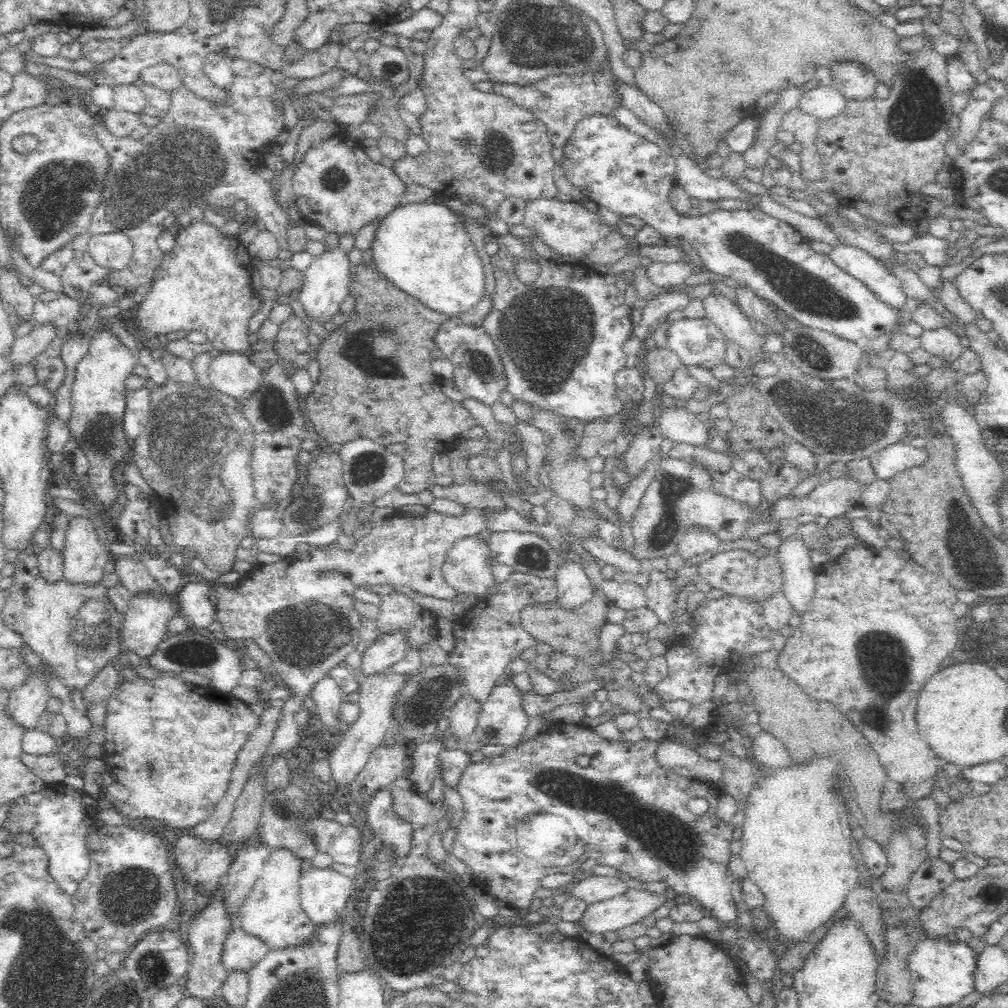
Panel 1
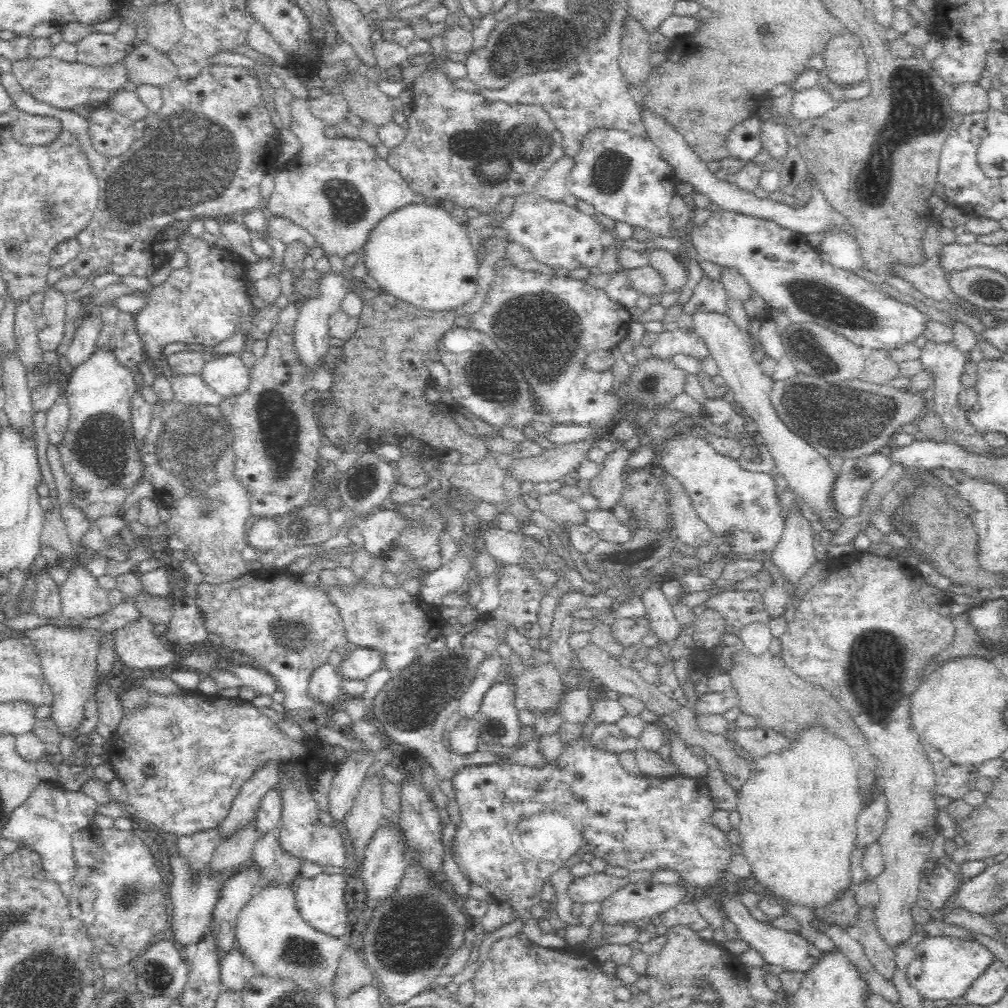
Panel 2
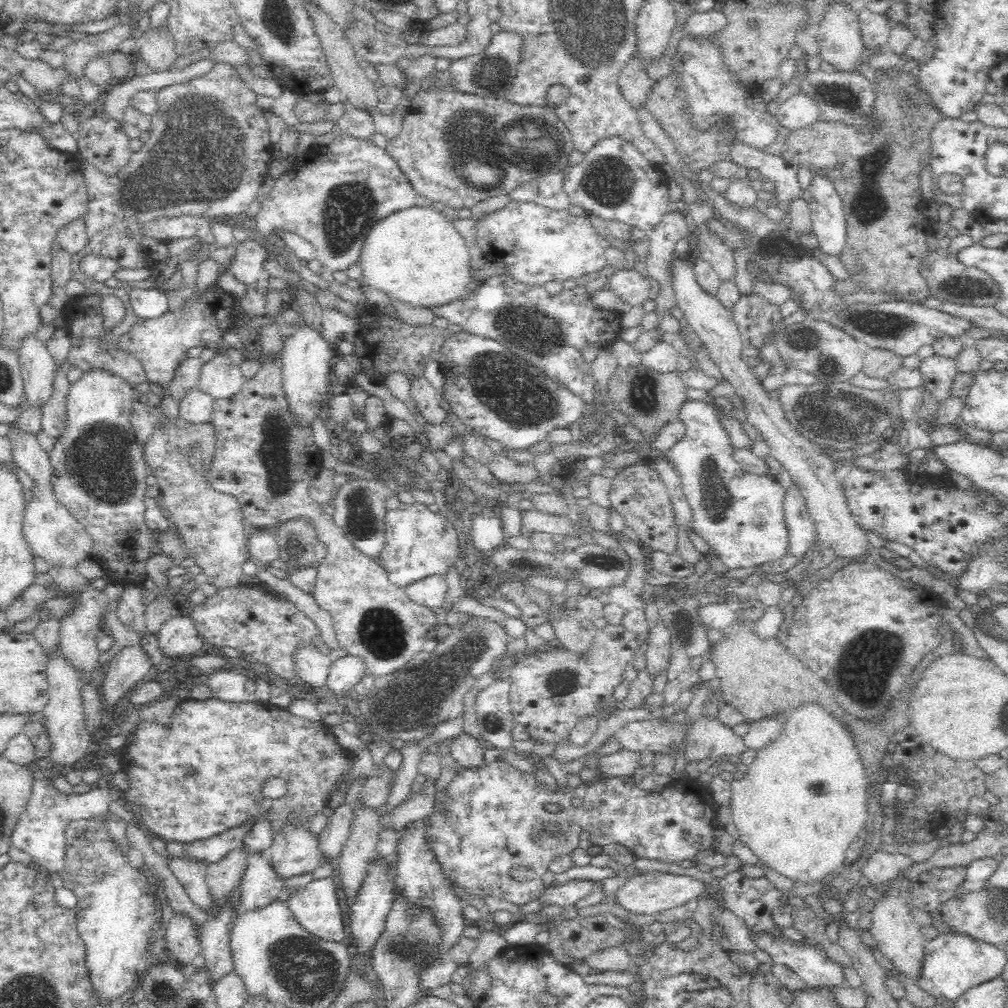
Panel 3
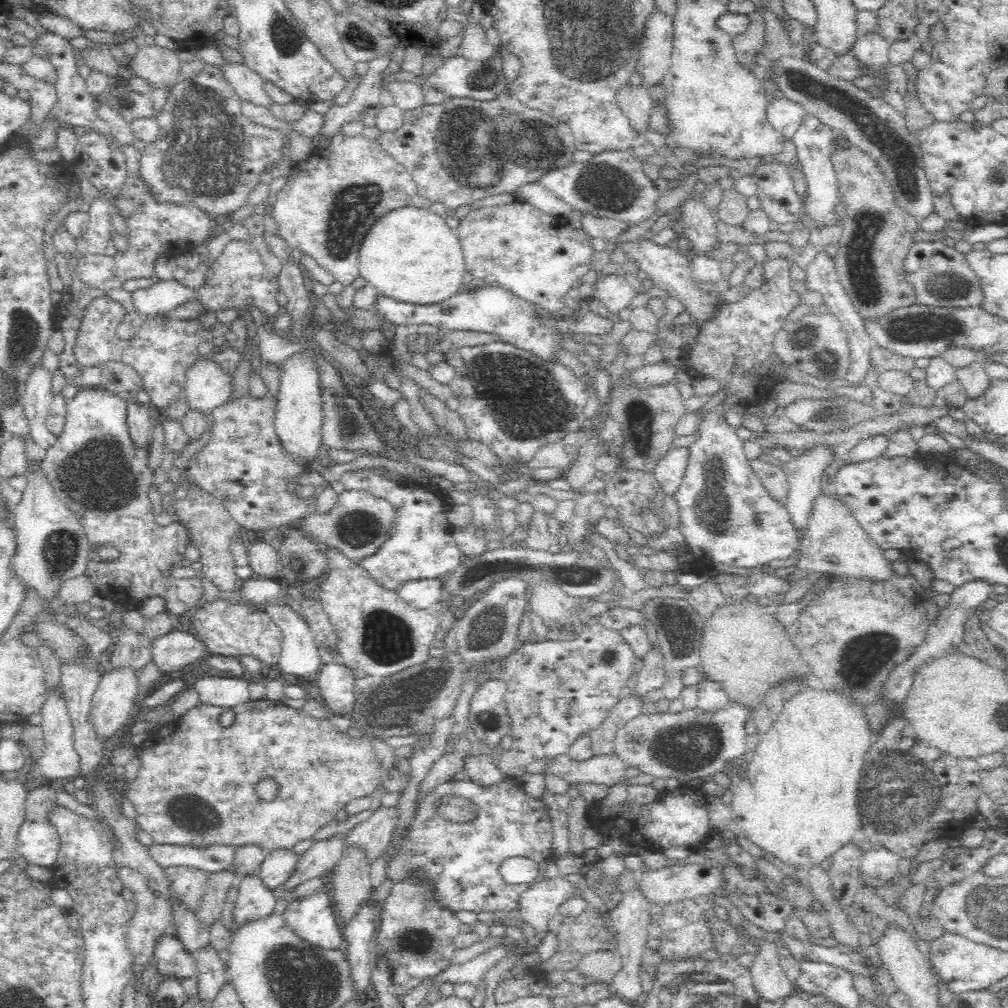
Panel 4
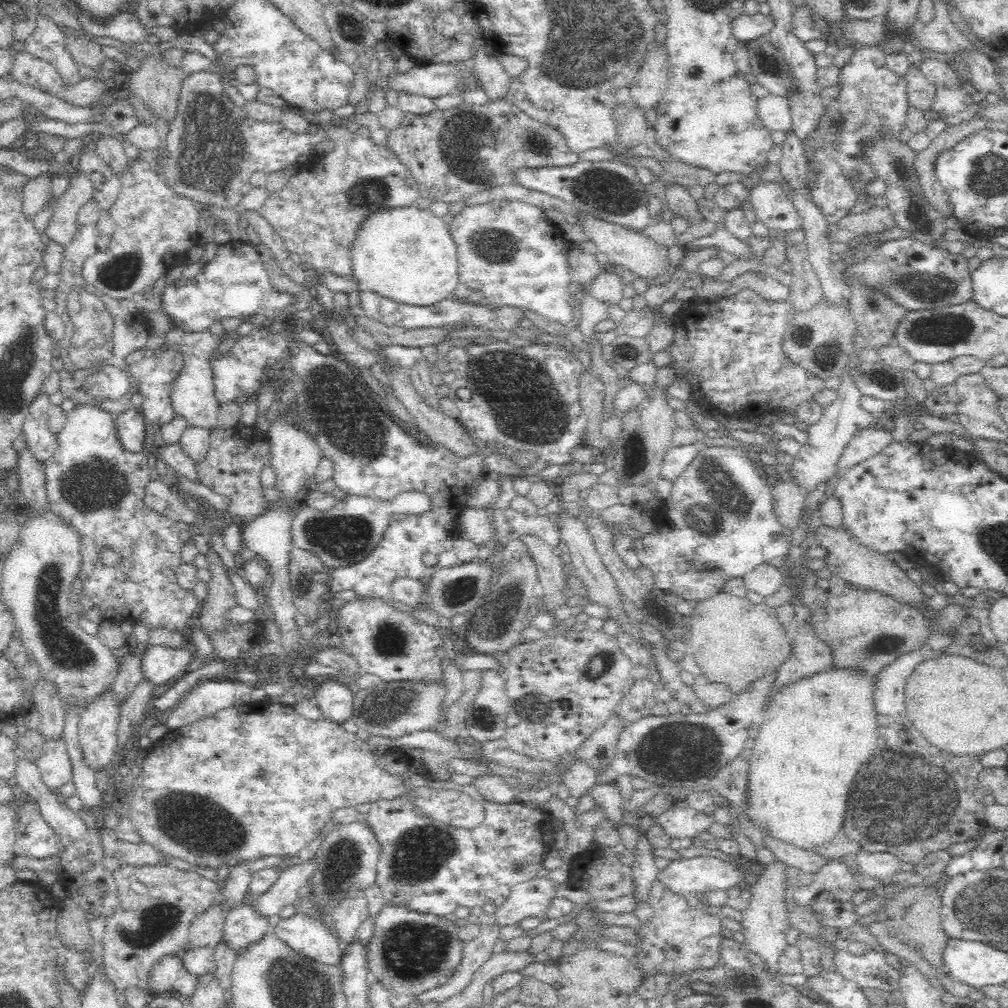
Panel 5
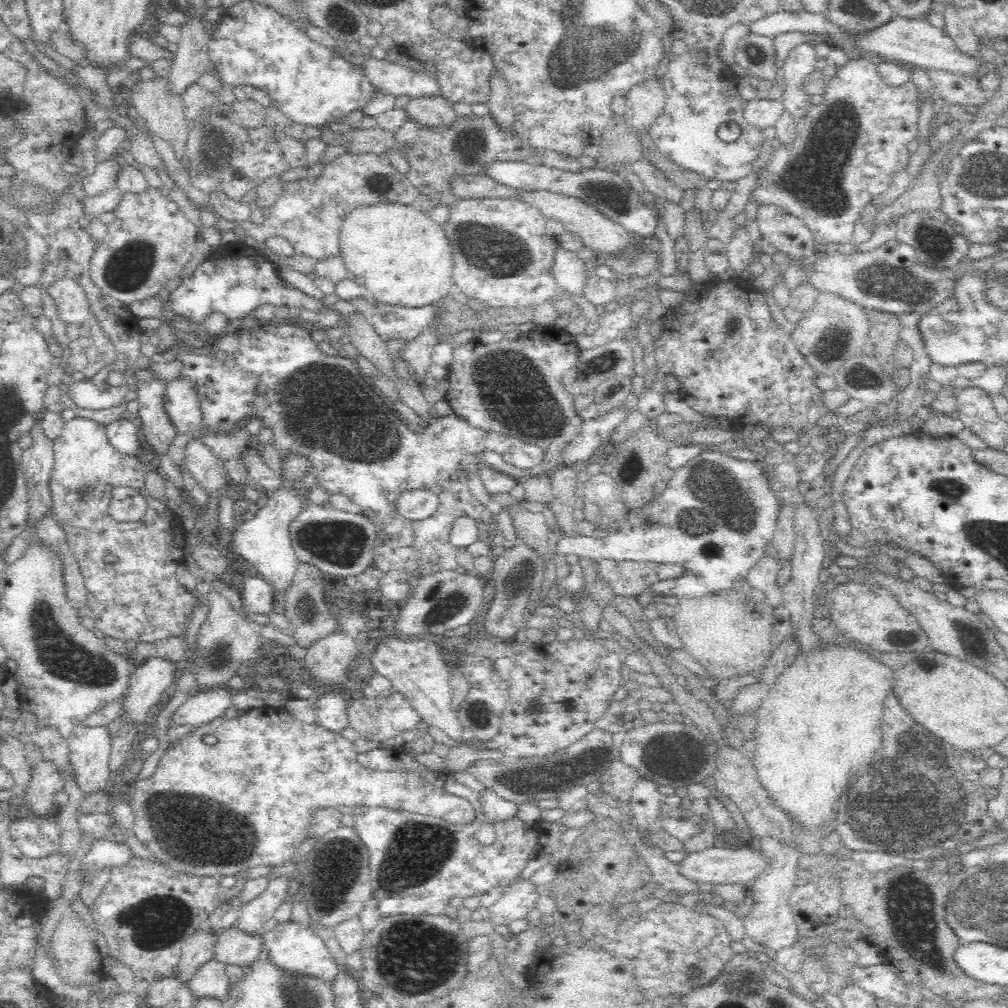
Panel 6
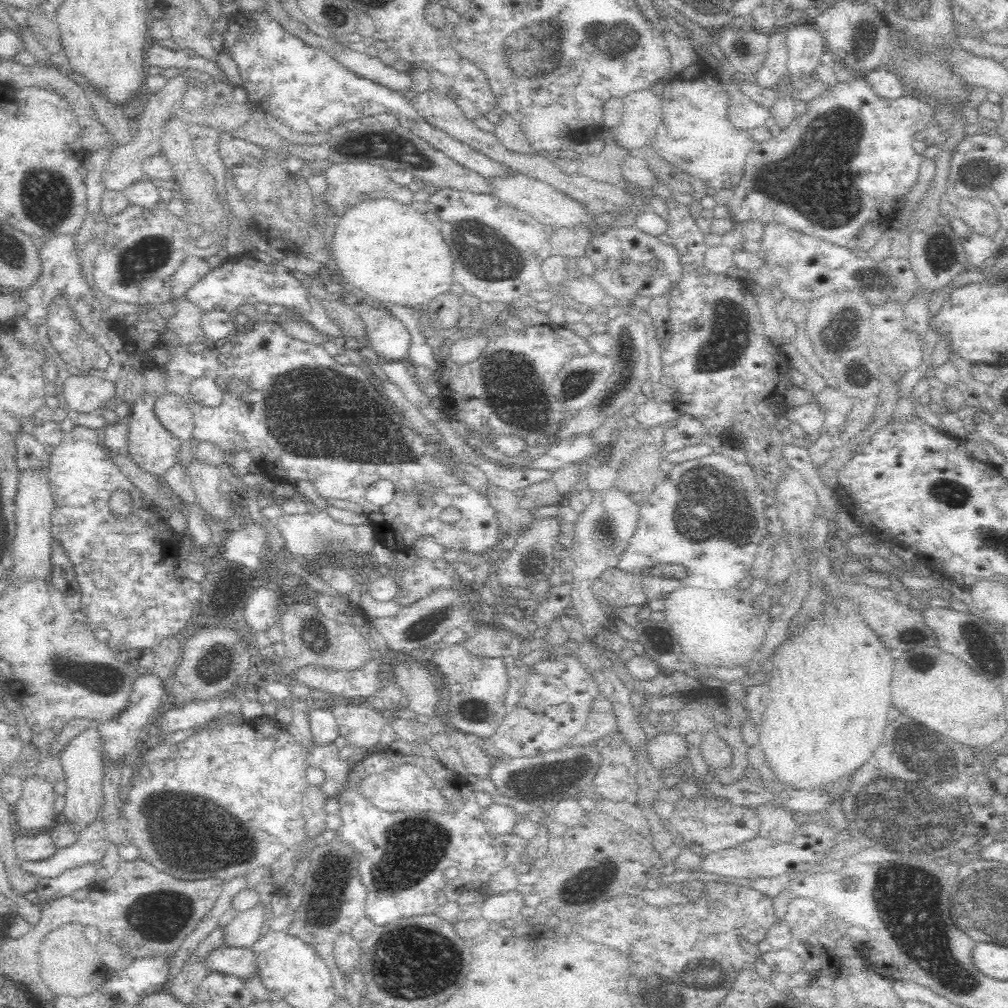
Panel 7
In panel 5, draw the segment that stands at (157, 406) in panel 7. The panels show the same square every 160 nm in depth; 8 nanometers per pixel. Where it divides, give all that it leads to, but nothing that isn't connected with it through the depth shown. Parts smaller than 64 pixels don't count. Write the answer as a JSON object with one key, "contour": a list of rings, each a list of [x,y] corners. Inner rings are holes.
{"contour":[[[184,356],[180,373],[174,378],[170,388],[171,406],[176,417],[180,417],[188,427],[211,429],[217,423],[219,405],[214,395],[211,367],[208,360],[198,356]]]}

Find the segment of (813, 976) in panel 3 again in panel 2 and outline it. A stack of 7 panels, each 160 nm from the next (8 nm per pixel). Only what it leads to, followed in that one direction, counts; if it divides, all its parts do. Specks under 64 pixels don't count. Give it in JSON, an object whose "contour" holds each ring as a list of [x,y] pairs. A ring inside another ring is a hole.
{"contour":[[[726,896],[724,899],[719,900],[719,905],[722,912],[725,912],[729,919],[737,926],[739,939],[746,942],[750,949],[757,951],[761,958],[765,960],[765,963],[775,964],[776,966],[781,966],[784,970],[795,973],[808,974],[823,961],[824,954],[822,950],[808,942],[801,934],[758,921],[751,909],[743,905],[740,900]]]}

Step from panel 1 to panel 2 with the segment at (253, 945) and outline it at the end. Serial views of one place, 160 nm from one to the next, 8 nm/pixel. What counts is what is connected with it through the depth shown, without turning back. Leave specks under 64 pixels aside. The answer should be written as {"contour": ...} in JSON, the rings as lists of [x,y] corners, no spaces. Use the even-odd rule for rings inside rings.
{"contour":[[[238,949],[220,961],[219,971],[221,991],[230,993],[242,993],[246,984],[255,976],[252,965]]]}

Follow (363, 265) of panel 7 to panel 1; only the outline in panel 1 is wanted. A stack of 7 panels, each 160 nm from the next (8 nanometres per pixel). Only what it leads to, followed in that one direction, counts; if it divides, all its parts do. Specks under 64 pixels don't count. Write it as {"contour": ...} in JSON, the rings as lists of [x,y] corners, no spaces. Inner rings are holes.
{"contour":[[[443,203],[400,205],[375,226],[370,250],[374,271],[430,310],[457,316],[484,298],[482,260],[464,223]]]}

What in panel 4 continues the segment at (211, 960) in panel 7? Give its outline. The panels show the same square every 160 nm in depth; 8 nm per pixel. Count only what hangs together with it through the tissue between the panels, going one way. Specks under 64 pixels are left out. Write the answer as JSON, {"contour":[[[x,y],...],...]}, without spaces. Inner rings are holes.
{"contour":[[[258,876],[239,880],[236,885],[239,893],[235,900],[234,910],[227,918],[228,925],[229,922],[234,921],[240,929],[240,926],[265,921],[273,915],[272,910],[276,904],[273,891],[262,884]]]}

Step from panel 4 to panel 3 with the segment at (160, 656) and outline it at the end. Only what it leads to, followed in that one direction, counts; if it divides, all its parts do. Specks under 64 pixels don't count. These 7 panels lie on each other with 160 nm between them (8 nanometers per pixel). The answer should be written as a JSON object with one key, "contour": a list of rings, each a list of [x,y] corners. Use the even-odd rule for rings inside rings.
{"contour":[[[184,616],[173,617],[166,621],[156,633],[156,642],[162,656],[166,658],[198,655],[209,649],[191,618]]]}

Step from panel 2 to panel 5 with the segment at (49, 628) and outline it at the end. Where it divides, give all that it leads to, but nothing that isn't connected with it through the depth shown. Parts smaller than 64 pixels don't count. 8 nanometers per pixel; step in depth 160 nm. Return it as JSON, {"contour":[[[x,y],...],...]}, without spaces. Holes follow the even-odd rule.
{"contour":[[[46,741],[39,755],[34,757],[40,779],[46,788],[57,793],[57,789],[71,780],[70,757],[63,741]]]}

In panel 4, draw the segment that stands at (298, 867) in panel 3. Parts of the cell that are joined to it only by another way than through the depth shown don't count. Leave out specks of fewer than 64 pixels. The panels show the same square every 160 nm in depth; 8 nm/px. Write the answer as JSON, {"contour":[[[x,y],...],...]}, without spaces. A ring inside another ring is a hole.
{"contour":[[[293,850],[272,852],[266,855],[258,872],[259,880],[271,891],[280,888],[290,876],[292,870],[294,870],[294,866],[299,858],[300,856],[297,856]]]}

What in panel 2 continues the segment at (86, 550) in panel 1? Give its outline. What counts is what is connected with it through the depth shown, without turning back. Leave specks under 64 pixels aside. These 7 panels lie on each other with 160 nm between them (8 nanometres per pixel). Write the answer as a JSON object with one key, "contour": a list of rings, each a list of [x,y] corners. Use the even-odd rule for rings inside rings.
{"contour":[[[74,565],[69,569],[65,583],[59,587],[61,618],[90,620],[100,618],[111,610],[108,592],[105,591],[85,565]]]}

